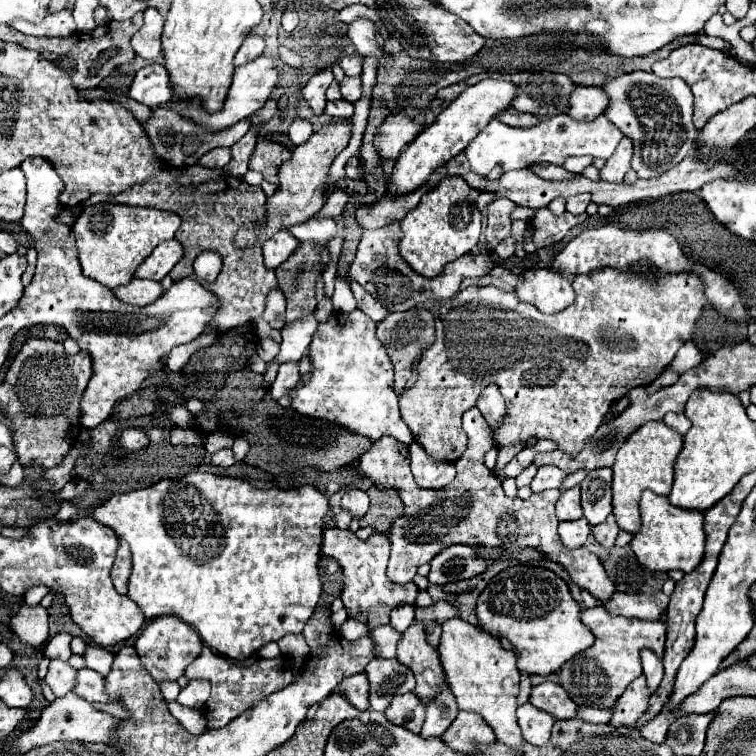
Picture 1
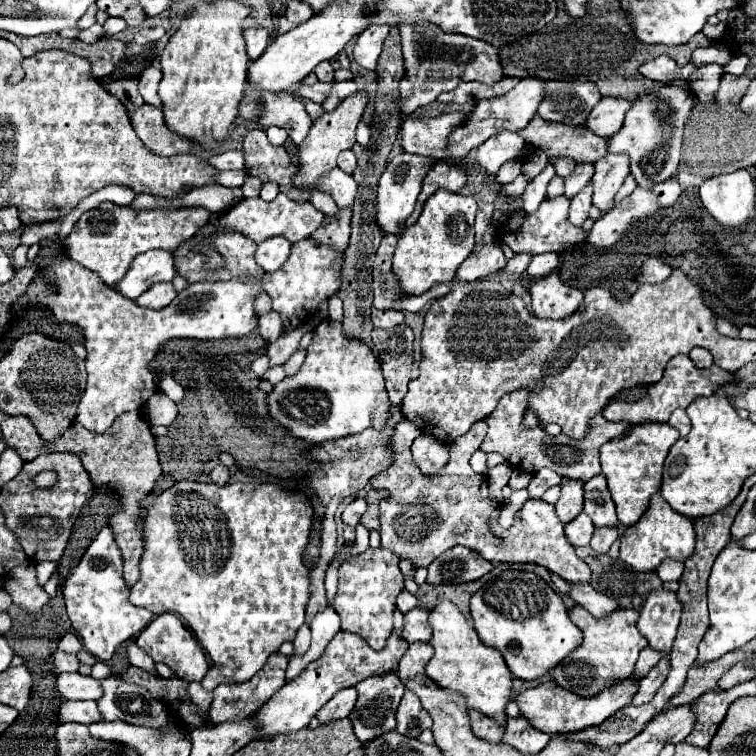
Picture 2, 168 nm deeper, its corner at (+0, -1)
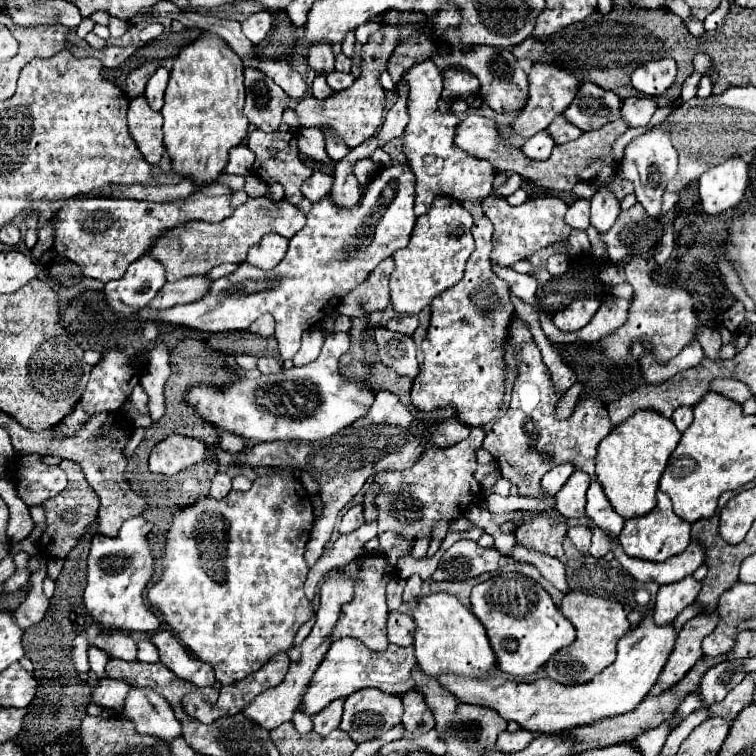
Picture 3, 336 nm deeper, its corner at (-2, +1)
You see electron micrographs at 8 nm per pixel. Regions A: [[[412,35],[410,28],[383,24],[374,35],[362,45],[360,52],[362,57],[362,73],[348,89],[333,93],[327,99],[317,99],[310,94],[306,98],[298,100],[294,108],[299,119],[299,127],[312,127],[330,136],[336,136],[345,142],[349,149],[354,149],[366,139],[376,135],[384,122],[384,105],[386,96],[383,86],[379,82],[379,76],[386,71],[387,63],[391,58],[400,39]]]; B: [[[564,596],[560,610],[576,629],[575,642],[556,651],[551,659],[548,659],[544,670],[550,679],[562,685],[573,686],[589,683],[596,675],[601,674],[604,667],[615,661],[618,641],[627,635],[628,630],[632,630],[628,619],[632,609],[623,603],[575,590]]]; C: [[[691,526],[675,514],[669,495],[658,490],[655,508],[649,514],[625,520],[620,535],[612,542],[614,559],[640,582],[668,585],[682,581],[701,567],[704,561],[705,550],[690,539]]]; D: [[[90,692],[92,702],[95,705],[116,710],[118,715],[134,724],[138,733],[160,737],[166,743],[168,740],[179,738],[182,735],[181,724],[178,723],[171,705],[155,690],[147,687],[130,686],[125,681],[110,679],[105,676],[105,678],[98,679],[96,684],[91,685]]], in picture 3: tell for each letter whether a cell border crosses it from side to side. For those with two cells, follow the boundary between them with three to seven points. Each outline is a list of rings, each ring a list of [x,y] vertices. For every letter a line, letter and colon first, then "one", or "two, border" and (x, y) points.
A: one
B: one
C: two, border (617, 539), (622, 550), (628, 556), (655, 562), (665, 560), (681, 552), (692, 542)
D: two, border (130, 686), (124, 700), (119, 713)

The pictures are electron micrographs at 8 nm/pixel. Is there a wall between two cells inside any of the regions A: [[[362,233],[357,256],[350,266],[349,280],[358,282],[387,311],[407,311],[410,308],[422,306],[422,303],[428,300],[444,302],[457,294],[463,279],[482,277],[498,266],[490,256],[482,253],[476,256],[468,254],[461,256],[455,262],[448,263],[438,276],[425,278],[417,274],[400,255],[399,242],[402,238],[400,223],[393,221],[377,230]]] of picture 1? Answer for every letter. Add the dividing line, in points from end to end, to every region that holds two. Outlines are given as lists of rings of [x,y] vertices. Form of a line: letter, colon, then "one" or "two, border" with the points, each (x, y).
A: one

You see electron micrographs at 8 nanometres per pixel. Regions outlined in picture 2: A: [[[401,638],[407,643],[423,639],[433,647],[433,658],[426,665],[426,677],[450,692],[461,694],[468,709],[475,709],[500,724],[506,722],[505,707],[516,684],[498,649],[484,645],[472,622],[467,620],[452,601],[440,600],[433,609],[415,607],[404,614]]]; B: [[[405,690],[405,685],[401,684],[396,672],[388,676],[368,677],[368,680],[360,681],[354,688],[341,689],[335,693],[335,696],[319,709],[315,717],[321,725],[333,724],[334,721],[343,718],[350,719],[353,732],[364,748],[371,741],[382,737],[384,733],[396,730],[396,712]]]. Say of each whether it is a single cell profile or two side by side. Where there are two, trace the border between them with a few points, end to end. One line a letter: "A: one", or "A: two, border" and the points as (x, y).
A: two, border (430, 610), (427, 615), (427, 623), (430, 630), (429, 641)
B: two, border (355, 687), (357, 696), (352, 709), (347, 715), (348, 717)

